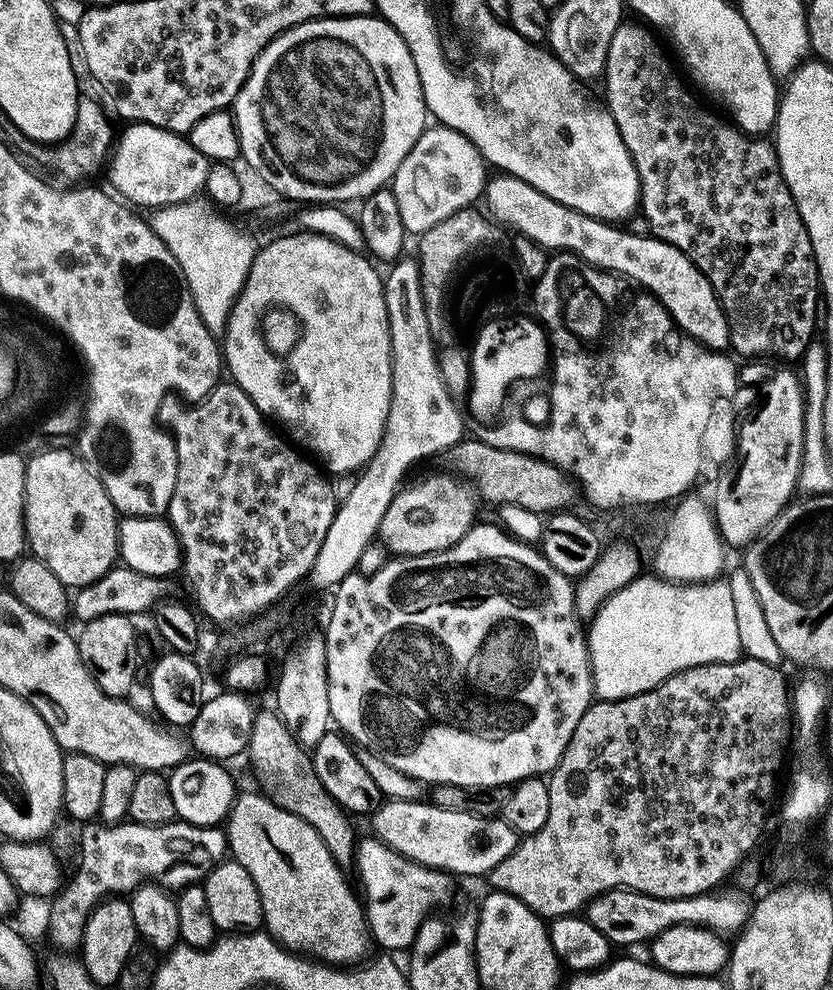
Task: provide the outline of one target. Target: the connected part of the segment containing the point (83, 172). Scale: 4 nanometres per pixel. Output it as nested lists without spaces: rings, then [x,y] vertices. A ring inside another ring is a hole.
[[[81,95],[78,110],[75,112],[74,126],[70,135],[61,140],[58,145],[38,144],[36,140],[26,138],[25,159],[33,164],[35,169],[57,174],[57,181],[62,184],[78,184],[103,171],[108,160],[109,152],[114,144],[114,132],[109,115],[103,112],[101,106],[90,97]],[[34,161],[34,162],[33,162]],[[42,168],[42,169],[40,169]]]

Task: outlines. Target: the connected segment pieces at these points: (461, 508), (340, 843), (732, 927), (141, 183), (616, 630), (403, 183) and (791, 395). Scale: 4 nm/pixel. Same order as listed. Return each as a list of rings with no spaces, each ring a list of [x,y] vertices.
[[[432,476],[429,480],[416,480],[412,485],[401,487],[386,514],[382,514],[379,543],[396,556],[430,554],[454,546],[478,520],[476,489],[471,483],[460,480],[452,476]]]
[[[260,710],[255,713],[246,756],[252,759],[252,764],[261,775],[260,778],[265,786],[269,788],[265,789],[270,793],[274,803],[280,808],[298,814],[298,818],[310,822],[310,826],[318,830],[322,842],[326,842],[337,864],[351,865],[356,854],[358,835],[356,836],[351,822],[348,821],[351,820],[349,813],[336,804],[334,798],[330,798],[330,794],[326,794],[322,782],[318,782],[312,769],[311,755],[296,743],[275,710],[268,712]]]
[[[615,888],[595,896],[586,905],[586,919],[592,923],[608,940],[609,944],[644,944],[647,945],[662,930],[670,930],[670,926],[692,924],[696,928],[709,928],[721,934],[739,933],[749,919],[750,900],[740,892],[724,892],[713,890],[701,896],[690,898],[654,898],[650,894],[635,892],[629,888]]]
[[[135,122],[125,128],[128,129],[121,136],[119,133],[115,141],[106,175],[112,179],[113,186],[117,188],[115,191],[129,205],[155,210],[165,208],[167,204],[181,204],[205,191],[210,162],[198,154],[198,150],[194,150],[191,142],[181,133]]]
[[[641,574],[636,579],[631,580],[622,590],[615,592],[610,599],[602,605],[592,617],[586,628],[588,638],[588,656],[592,660],[592,690],[601,700],[621,700],[630,698],[634,694],[650,692],[657,688],[666,678],[678,674],[687,668],[693,668],[699,664],[729,664],[741,659],[742,651],[738,638],[737,616],[734,614],[733,595],[727,579],[717,578],[703,582],[673,582],[671,580],[661,580],[655,574]]]
[[[441,124],[427,127],[390,181],[405,233],[421,236],[438,222],[477,203],[488,181],[486,170],[484,156],[461,132]]]
[[[762,362],[745,363],[745,368],[743,365],[739,369],[738,376],[743,383],[745,380],[748,384],[760,384],[764,391],[760,396],[760,405],[738,424],[734,432],[734,459],[715,477],[714,519],[720,538],[729,549],[740,550],[751,544],[798,492],[800,459],[803,456],[804,389],[801,377],[788,368],[758,363]]]

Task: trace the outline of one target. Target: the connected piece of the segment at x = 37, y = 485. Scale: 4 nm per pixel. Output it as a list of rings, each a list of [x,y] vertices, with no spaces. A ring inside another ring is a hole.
[[[52,449],[29,457],[24,471],[24,529],[29,551],[47,564],[65,587],[83,588],[115,567],[119,559],[120,516],[101,480],[79,455],[68,449]]]

